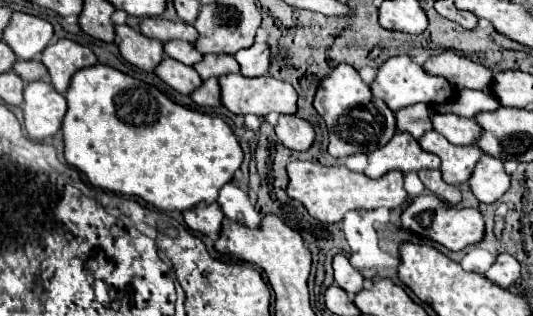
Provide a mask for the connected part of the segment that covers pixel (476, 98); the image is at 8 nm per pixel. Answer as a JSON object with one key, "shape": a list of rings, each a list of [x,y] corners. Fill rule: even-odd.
{"shape":[[[460,89],[458,99],[454,103],[446,103],[442,107],[434,107],[438,113],[454,113],[460,117],[476,117],[482,111],[496,111],[500,101],[494,97],[492,91],[474,91],[474,89]]]}

